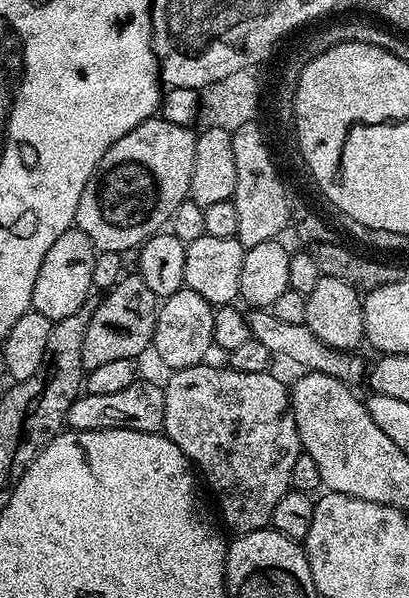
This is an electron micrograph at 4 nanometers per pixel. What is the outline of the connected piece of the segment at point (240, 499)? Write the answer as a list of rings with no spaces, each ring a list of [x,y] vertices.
[[[208,362],[200,363],[197,367],[188,367],[182,371],[172,372],[168,377],[169,380],[164,380],[165,388],[165,425],[163,428],[164,434],[168,435],[169,440],[175,445],[179,445],[179,449],[186,455],[189,462],[194,468],[209,482],[209,487],[213,490],[213,495],[217,498],[217,503],[221,506],[221,515],[219,519],[226,528],[227,526],[237,535],[246,535],[252,531],[266,530],[273,522],[273,514],[275,513],[275,505],[279,505],[279,497],[283,497],[291,490],[289,482],[291,481],[291,469],[295,466],[295,457],[302,455],[301,438],[299,437],[299,429],[295,425],[295,417],[293,416],[293,404],[291,402],[291,391],[281,379],[276,379],[273,376],[272,370],[264,371],[263,373],[243,373],[242,371],[234,371],[228,365],[222,367],[209,367]]]

